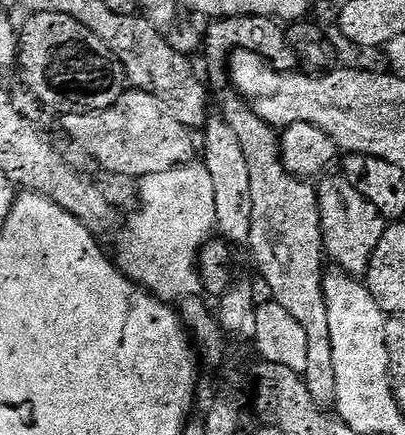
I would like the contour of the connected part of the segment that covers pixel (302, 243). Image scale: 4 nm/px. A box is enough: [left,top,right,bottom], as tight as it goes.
[207,55,336,405]

